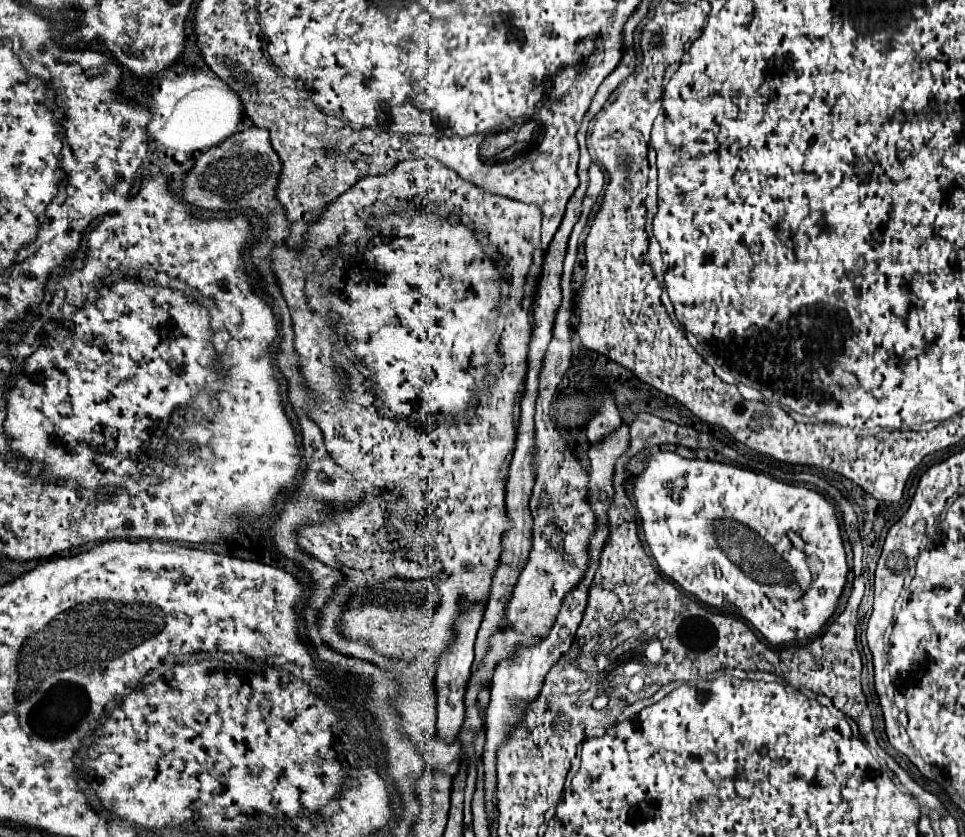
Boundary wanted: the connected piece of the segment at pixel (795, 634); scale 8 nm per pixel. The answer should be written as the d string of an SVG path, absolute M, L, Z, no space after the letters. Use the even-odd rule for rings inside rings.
M659 451L659 453L651 455L645 471L635 479L635 503L637 503L637 511L643 519L645 539L649 543L651 555L655 557L659 569L667 577L671 577L681 589L695 595L701 603L717 609L719 613L725 613L725 615L731 613L735 617L741 617L741 619L749 621L769 643L783 645L783 643L815 637L821 631L821 627L827 623L827 619L835 613L837 601L839 601L841 591L845 587L845 577L847 577L849 568L844 544L841 541L839 523L837 523L837 517L835 517L835 507L821 493L817 493L813 489L807 489L807 487L801 487L801 485L787 485L783 481L777 481L777 479L771 479L768 475L755 472L749 467L745 468L719 461L683 459L677 453ZM677 487L683 487L679 497L677 497Z

